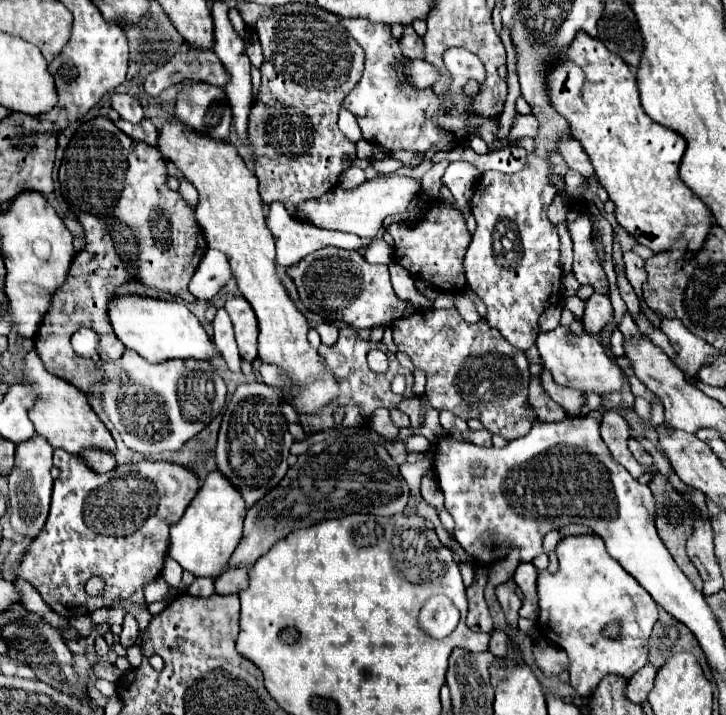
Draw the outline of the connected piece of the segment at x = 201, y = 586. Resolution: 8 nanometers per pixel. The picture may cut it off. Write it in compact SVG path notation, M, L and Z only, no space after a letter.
M196 578L186 592L188 592L190 596L208 598L208 596L214 592L214 580L212 580L212 578Z

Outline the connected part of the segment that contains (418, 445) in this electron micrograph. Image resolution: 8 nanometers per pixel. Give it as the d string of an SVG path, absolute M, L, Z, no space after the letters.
M414 434L406 440L406 448L408 448L408 452L428 452L430 442L422 434Z

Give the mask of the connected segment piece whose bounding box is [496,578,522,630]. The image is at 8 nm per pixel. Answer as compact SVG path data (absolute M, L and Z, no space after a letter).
M510 578L506 584L500 584L496 588L496 596L498 596L498 602L502 606L502 612L506 616L506 622L510 624L512 630L516 630L516 626L518 626L518 610L522 606L522 602L514 594L514 580Z

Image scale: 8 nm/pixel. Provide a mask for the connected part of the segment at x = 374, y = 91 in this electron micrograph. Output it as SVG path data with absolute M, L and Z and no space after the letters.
M340 18L340 24L366 52L364 74L344 100L344 108L352 110L352 114L358 118L364 140L388 152L426 152L434 144L438 144L438 150L450 150L454 144L464 140L464 130L454 130L448 124L440 100L436 102L438 96L430 88L418 90L408 82L406 72L410 60L400 52L398 40L392 36L390 26L376 24L366 18Z

